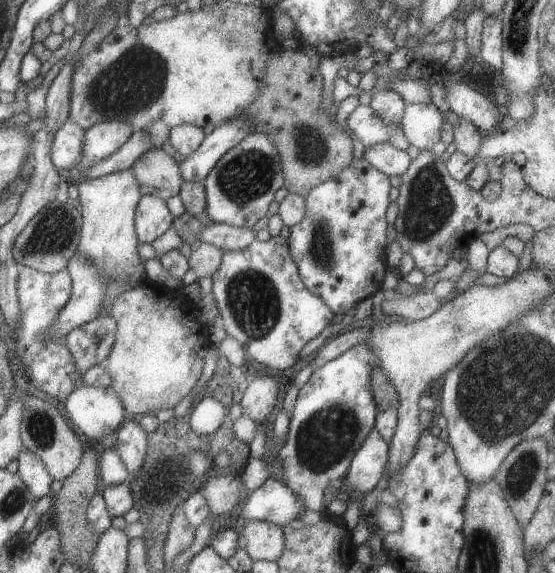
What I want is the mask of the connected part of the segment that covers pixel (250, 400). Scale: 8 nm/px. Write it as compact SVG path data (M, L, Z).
M257 376L253 378L238 403L241 406L242 414L249 416L255 423L262 425L267 414L276 405L278 385L271 376Z

